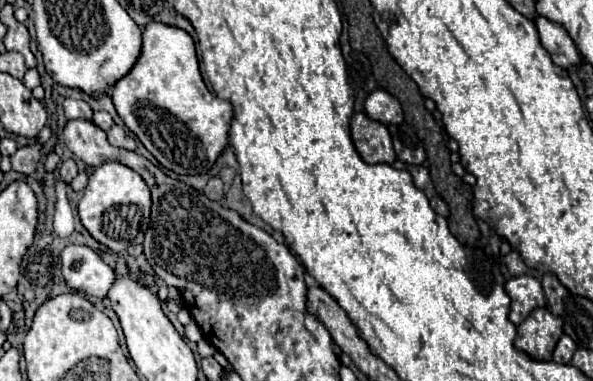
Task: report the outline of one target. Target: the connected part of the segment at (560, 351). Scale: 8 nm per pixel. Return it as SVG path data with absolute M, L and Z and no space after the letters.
M563 334L561 340L557 342L555 350L553 350L553 362L559 362L559 364L569 364L571 362L571 356L575 352L575 342Z

